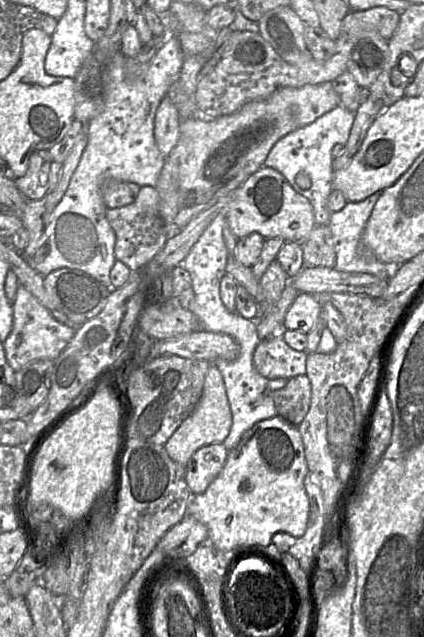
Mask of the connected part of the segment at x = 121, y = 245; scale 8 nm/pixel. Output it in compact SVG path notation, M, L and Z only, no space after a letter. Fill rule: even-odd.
M141 187L133 203L115 209L108 208L106 218L116 236L115 258L124 263L133 273L141 272L164 248L168 240L159 213L159 194L155 187Z

